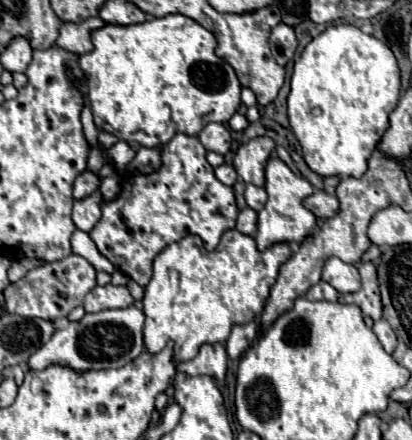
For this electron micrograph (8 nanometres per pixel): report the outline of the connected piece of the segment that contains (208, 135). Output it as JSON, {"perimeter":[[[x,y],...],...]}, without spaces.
{"perimeter":[[[221,123],[205,125],[197,137],[207,151],[215,151],[215,153],[225,155],[231,147],[231,135],[229,135],[227,127],[221,125]]]}

